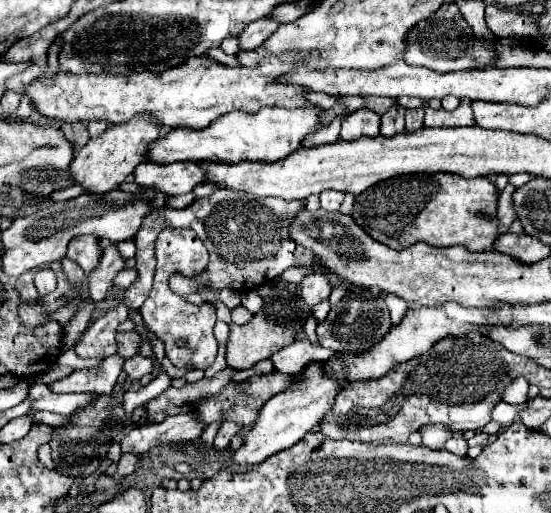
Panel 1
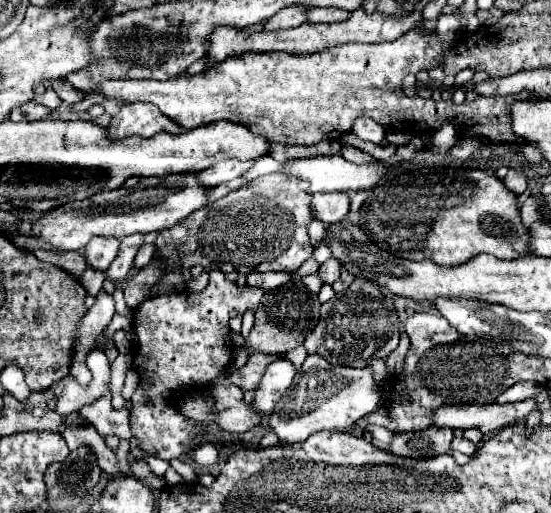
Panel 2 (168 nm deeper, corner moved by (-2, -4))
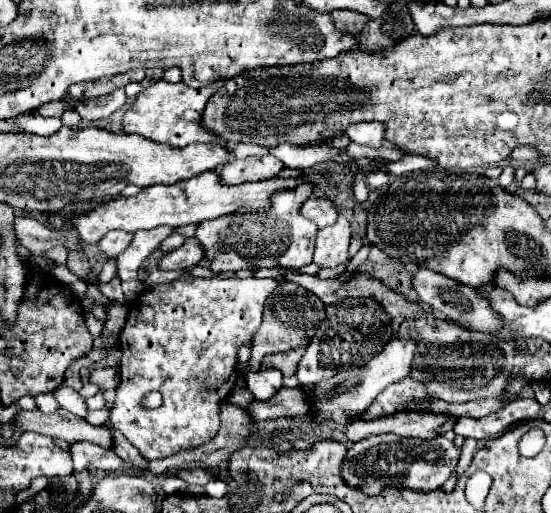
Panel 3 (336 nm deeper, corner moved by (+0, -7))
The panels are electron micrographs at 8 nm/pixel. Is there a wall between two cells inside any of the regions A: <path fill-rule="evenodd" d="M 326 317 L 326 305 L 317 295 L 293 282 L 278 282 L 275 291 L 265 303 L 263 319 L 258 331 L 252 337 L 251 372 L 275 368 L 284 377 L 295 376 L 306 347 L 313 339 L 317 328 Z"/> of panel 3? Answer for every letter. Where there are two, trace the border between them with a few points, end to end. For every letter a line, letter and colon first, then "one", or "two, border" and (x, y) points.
A: two, border (305, 348), (298, 346), (290, 350), (270, 353), (261, 362), (260, 369)

